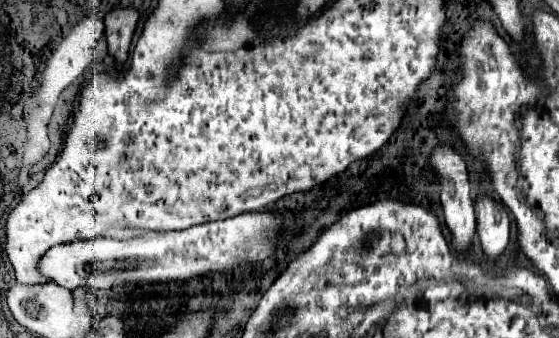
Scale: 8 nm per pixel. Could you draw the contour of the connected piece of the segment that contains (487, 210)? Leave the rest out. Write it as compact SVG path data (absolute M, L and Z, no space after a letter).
M480 195L476 199L476 217L478 217L476 231L480 237L482 251L488 261L496 261L508 245L510 237L508 213L500 203L490 201L486 195Z

